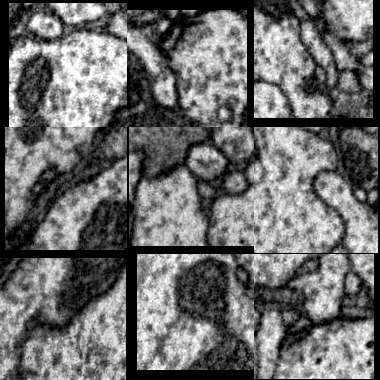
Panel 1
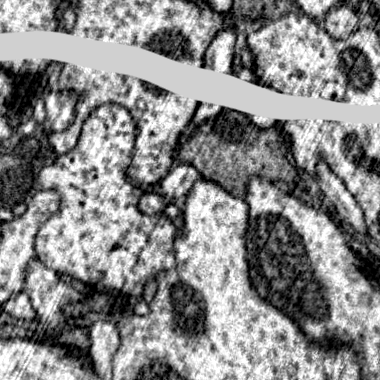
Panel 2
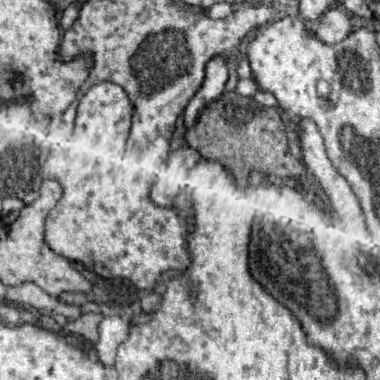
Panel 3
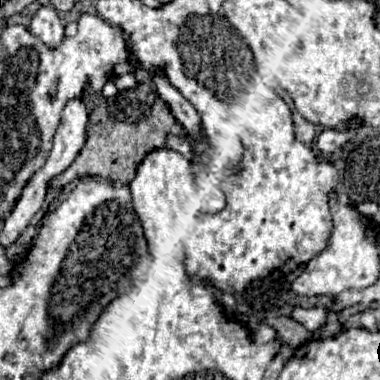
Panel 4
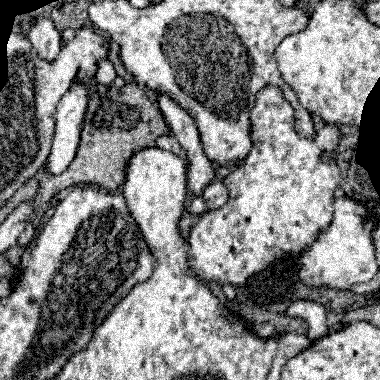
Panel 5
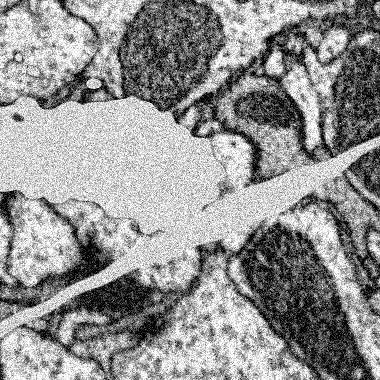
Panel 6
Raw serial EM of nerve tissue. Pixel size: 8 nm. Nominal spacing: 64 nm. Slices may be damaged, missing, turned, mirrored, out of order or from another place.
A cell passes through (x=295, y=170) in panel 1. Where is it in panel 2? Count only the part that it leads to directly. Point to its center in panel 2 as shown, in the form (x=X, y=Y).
(x=97, y=233)

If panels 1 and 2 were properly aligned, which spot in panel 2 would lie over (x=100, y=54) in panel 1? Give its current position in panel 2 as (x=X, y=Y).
(x=289, y=43)

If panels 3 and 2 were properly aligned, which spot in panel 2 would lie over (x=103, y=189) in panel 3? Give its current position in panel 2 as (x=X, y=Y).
(x=96, y=201)

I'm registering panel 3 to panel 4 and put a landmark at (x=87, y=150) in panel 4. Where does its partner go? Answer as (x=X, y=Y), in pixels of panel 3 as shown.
(x=291, y=155)

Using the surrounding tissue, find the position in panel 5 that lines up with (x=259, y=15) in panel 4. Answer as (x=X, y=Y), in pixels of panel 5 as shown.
(x=255, y=21)

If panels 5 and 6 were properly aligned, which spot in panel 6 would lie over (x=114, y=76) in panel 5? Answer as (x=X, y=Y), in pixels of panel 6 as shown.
(x=261, y=70)

